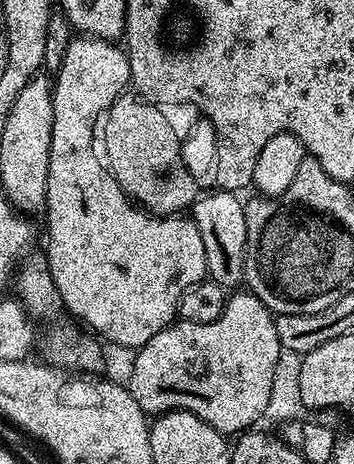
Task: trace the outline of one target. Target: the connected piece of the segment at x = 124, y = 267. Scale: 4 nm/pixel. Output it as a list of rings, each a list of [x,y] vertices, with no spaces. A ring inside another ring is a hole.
[[[76,37],[76,40],[64,51],[64,60],[60,63],[60,72],[54,78],[52,88],[52,104],[54,105],[54,129],[52,130],[52,140],[50,141],[50,173],[48,174],[48,198],[46,200],[46,212],[48,211],[48,251],[46,258],[48,268],[54,277],[54,285],[60,294],[60,302],[65,312],[84,319],[83,326],[91,329],[97,336],[101,335],[102,340],[108,343],[128,346],[139,349],[150,341],[158,332],[167,327],[169,323],[177,318],[180,310],[180,302],[192,287],[205,282],[208,270],[206,269],[206,249],[202,245],[202,233],[197,229],[196,224],[188,217],[167,217],[159,218],[148,211],[141,209],[135,202],[125,195],[123,189],[118,185],[118,181],[111,174],[106,166],[105,160],[101,158],[92,148],[92,126],[107,112],[108,108],[120,96],[129,90],[132,78],[130,77],[130,65],[128,56],[123,46],[106,39],[93,39],[91,37]]]

